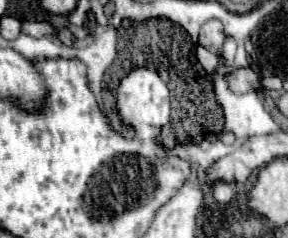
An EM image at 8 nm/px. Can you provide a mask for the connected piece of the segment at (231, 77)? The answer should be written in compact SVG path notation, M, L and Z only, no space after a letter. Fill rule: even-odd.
M233 69L231 73L225 75L225 79L229 83L229 89L239 95L259 89L259 77L251 69Z

